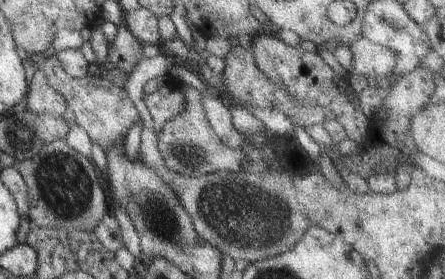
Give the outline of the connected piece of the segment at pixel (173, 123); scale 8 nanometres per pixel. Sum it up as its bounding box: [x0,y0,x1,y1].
[156,83,245,178]

